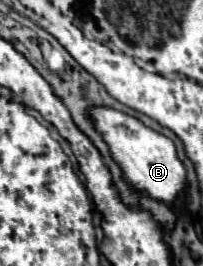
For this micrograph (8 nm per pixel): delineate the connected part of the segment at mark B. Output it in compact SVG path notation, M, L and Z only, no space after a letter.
M99 106L99 108L91 108L89 112L95 120L95 128L103 134L117 162L125 162L125 174L131 186L155 200L175 204L185 186L185 166L177 158L175 144L167 136L141 124L137 118L117 112L113 108Z

